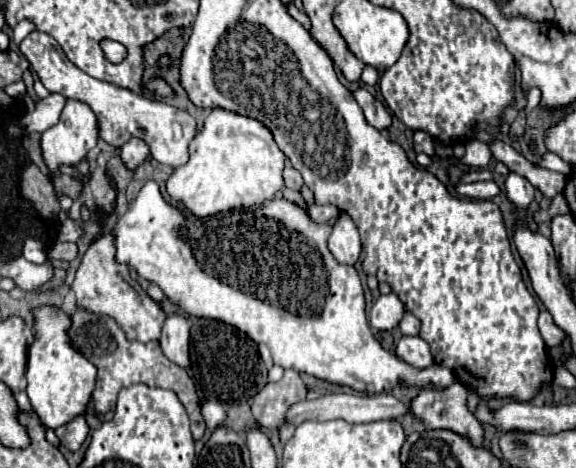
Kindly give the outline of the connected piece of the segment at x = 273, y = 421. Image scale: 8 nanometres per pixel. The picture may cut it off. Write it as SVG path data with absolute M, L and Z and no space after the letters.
M286 371L278 383L268 383L252 399L252 415L260 427L278 437L290 405L306 399L306 385L296 371Z

